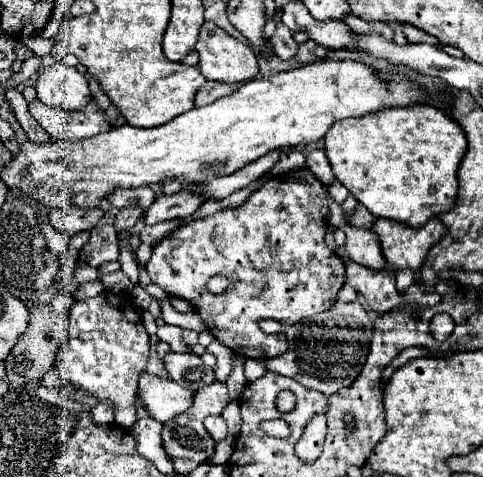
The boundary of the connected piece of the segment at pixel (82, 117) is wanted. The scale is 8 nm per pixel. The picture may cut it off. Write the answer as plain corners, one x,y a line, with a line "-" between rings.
38,98
28,104
32,118
52,136
52,138
92,138
110,128
106,112
90,100
88,106
80,110
64,110
56,106
46,106

